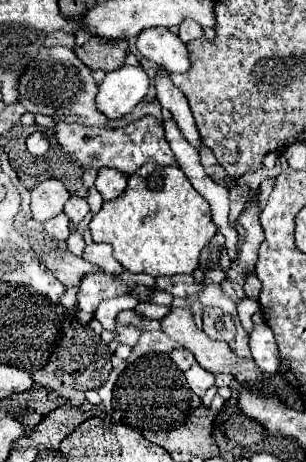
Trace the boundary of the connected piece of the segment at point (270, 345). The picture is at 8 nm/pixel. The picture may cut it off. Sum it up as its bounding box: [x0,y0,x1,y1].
[249,324,279,374]

